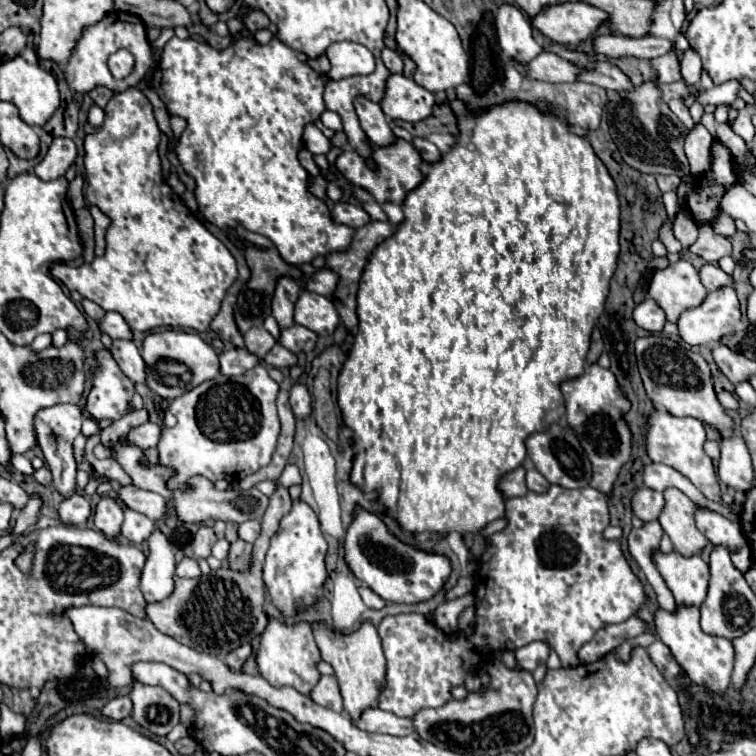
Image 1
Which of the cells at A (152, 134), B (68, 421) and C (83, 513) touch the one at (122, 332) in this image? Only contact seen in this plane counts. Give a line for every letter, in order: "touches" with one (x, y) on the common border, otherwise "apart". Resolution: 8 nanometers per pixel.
A: touches (123, 318)
B: apart
C: apart

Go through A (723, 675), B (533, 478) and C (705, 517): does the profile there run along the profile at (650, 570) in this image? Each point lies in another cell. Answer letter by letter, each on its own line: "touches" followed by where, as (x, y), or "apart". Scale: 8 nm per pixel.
A: touches (669, 610)
B: apart
C: apart

